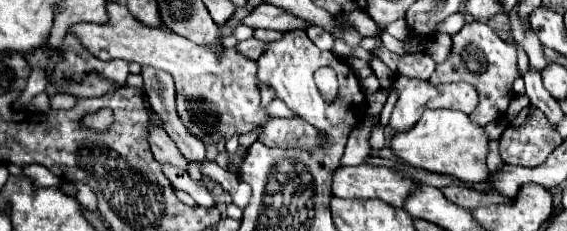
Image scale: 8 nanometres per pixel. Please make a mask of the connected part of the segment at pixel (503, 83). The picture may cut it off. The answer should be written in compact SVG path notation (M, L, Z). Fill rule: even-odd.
M483 21L467 23L459 33L451 35L451 39L453 39L453 49L451 49L449 57L441 65L437 65L435 73L429 77L429 83L439 85L439 83L465 81L465 83L473 85L479 93L479 105L471 113L471 119L477 125L487 125L491 121L505 117L507 107L509 107L511 99L515 97L513 81L517 77L521 77L521 73L517 69L517 47L499 39L499 35Z

